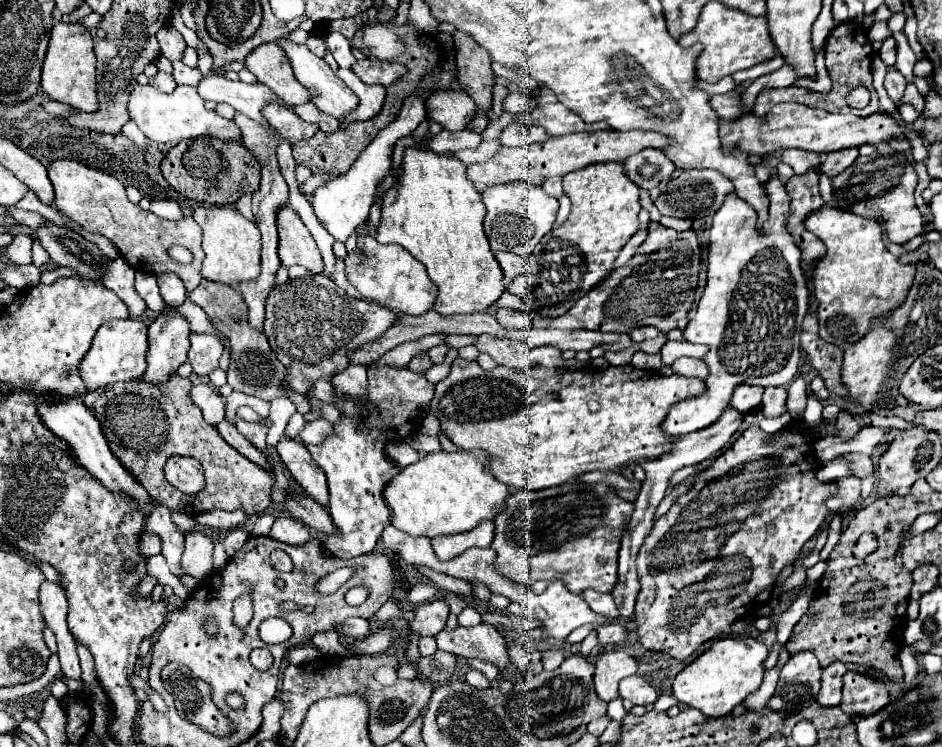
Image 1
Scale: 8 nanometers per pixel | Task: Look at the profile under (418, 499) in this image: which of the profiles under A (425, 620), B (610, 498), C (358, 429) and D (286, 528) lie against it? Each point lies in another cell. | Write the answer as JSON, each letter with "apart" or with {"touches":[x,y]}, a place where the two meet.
{"A":"apart","B":{"touches":[505,506]},"C":{"touches":[384,495]},"D":"apart"}

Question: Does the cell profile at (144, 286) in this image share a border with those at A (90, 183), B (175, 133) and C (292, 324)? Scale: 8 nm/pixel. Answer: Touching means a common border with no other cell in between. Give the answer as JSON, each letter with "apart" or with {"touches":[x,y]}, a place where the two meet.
{"A":{"touches":[147,272]},"B":"apart","C":"apart"}

